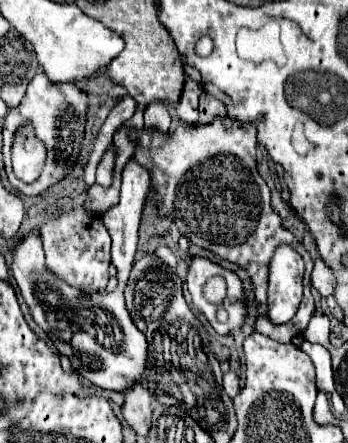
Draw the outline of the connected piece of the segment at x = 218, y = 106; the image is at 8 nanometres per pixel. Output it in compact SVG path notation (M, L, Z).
M202 91L200 95L200 123L210 123L216 117L226 117L226 105L212 97L210 93Z

